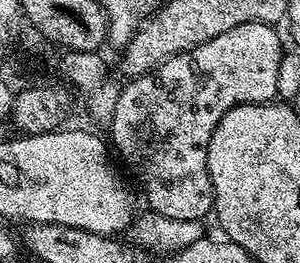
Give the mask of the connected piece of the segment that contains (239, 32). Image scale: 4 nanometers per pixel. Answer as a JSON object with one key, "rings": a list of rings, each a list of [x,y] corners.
{"rings":[[[245,23],[244,25],[236,25],[236,29],[228,29],[228,33],[220,33],[220,37],[212,37],[208,41],[204,41],[200,45],[196,45],[192,49],[188,49],[187,51],[181,51],[178,55],[173,55],[171,59],[165,59],[163,63],[160,64],[159,67],[155,67],[154,70],[149,71],[147,75],[140,75],[134,78],[131,78],[129,80],[130,83],[127,85],[126,88],[119,90],[117,92],[118,100],[116,101],[116,105],[114,106],[114,110],[112,114],[109,116],[110,119],[110,135],[109,138],[112,140],[112,147],[113,150],[116,152],[118,150],[118,155],[120,158],[123,159],[124,162],[126,162],[126,167],[128,170],[131,171],[132,174],[134,174],[134,179],[136,182],[139,183],[140,186],[142,186],[142,191],[144,194],[146,194],[146,203],[151,212],[156,215],[163,215],[164,217],[172,217],[176,221],[202,221],[205,220],[205,215],[209,216],[211,212],[214,210],[214,190],[212,189],[210,185],[210,174],[208,173],[206,169],[206,143],[208,140],[210,140],[210,134],[214,131],[215,125],[218,123],[220,117],[224,115],[228,111],[228,109],[232,109],[233,107],[239,107],[240,105],[244,105],[245,103],[268,103],[271,102],[275,98],[274,95],[278,91],[278,78],[282,75],[282,39],[280,36],[277,35],[276,32],[274,32],[275,28],[271,26],[269,23]]]}

